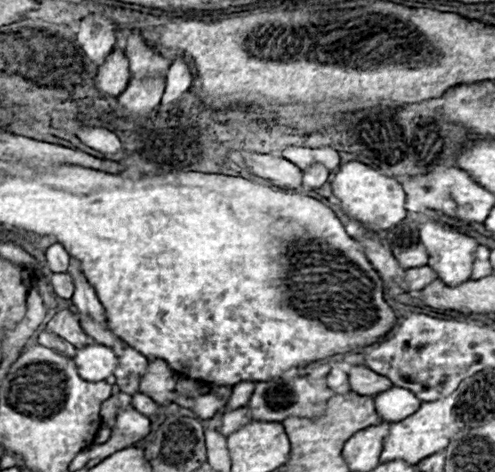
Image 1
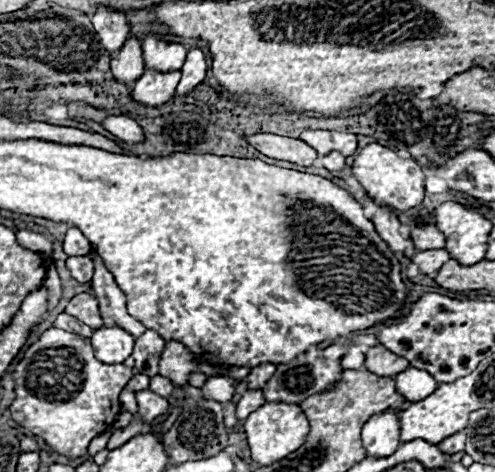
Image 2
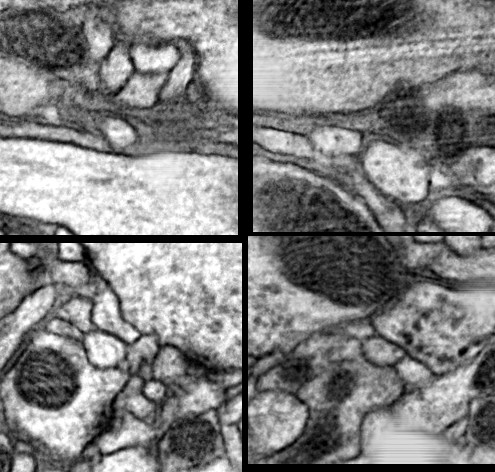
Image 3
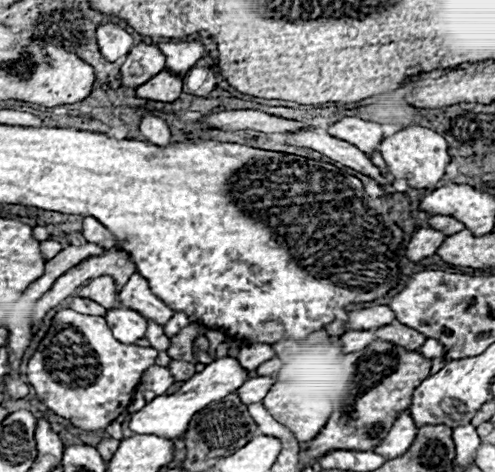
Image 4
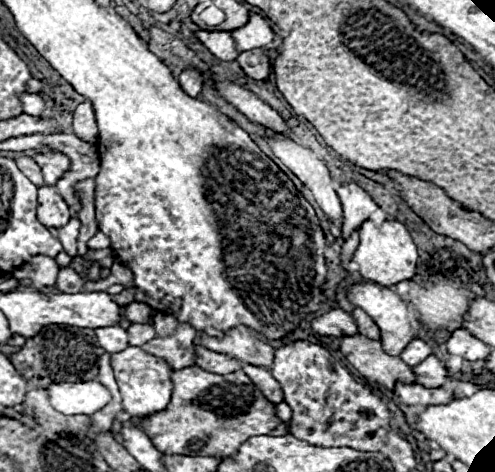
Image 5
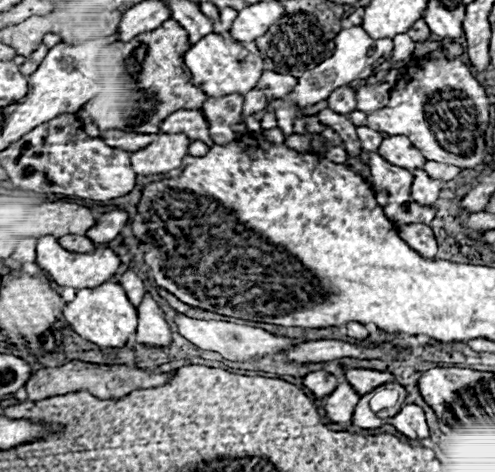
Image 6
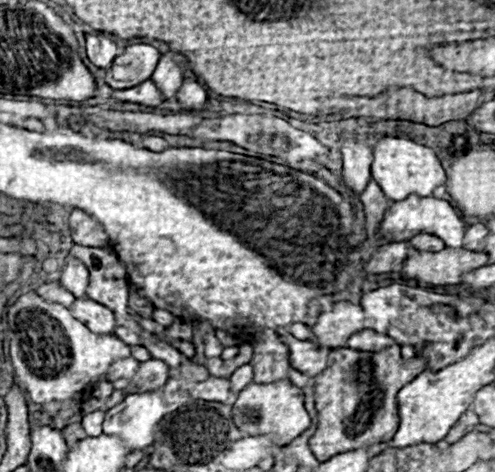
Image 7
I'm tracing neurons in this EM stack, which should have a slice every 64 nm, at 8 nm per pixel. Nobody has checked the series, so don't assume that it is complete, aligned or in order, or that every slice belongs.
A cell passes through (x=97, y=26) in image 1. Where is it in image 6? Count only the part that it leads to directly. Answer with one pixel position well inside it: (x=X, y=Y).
(x=410, y=419)

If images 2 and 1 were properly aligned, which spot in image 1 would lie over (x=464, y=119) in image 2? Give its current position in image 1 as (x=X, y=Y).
(x=447, y=138)

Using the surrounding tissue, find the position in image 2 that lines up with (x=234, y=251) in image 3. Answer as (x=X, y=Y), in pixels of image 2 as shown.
(x=240, y=245)

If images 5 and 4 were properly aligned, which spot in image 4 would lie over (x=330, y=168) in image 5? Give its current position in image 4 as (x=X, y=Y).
(x=321, y=122)

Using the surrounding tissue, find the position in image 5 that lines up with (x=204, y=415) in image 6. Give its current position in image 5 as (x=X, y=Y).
(x=365, y=111)

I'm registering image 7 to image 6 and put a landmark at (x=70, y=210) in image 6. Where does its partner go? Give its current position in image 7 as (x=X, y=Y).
(x=432, y=276)

